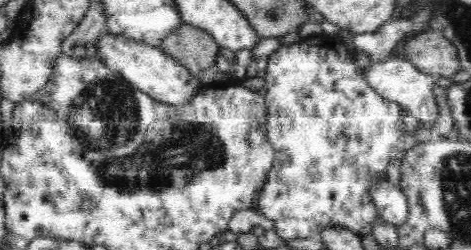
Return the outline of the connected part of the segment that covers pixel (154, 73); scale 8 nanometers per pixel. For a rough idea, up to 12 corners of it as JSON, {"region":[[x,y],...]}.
{"region":[[103,34],[98,58],[138,90],[185,107],[205,88],[160,47]]}

